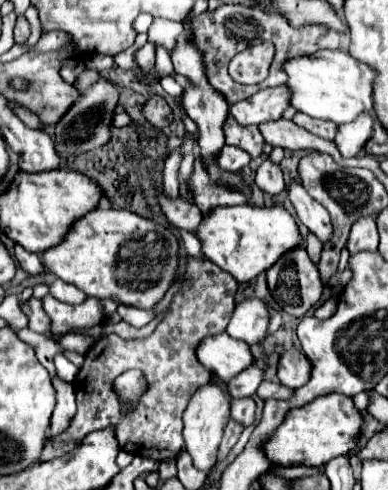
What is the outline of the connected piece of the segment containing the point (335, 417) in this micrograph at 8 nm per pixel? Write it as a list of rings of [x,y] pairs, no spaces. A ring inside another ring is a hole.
[[[334,393],[306,403],[306,407],[294,407],[286,413],[286,419],[278,425],[274,435],[266,439],[262,451],[272,465],[306,465],[306,467],[324,467],[330,459],[338,455],[348,455],[356,447],[358,429],[362,425],[362,415],[354,409],[350,397]]]

